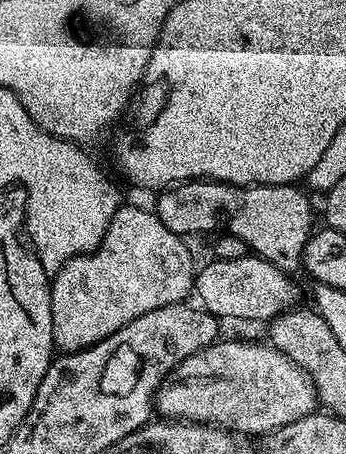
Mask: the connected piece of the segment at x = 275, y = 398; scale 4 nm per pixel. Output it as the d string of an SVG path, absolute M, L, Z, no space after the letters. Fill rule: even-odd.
M217 341L207 350L180 362L164 385L156 391L154 410L157 415L168 420L211 424L245 436L263 436L286 424L294 424L294 420L302 420L308 414L317 413L316 389L308 373L297 362L290 361L281 350L275 350L271 344L263 341L224 341Z

